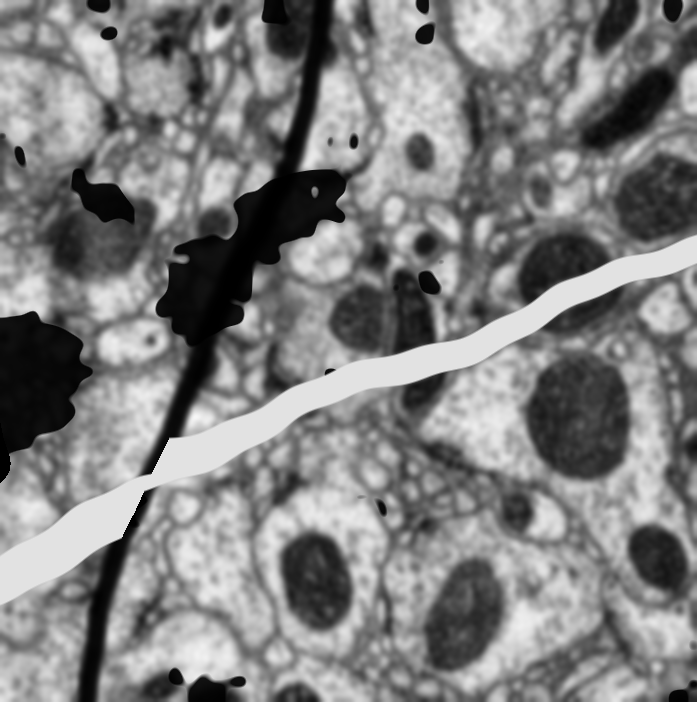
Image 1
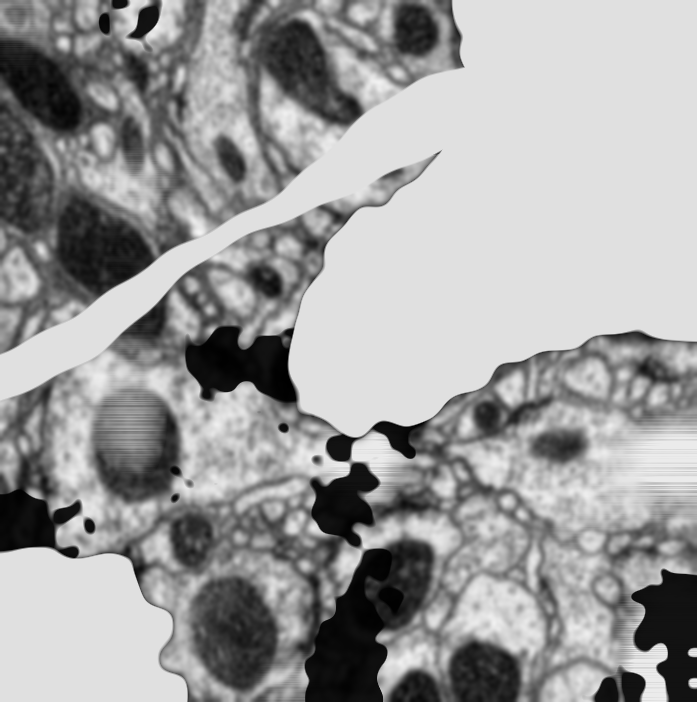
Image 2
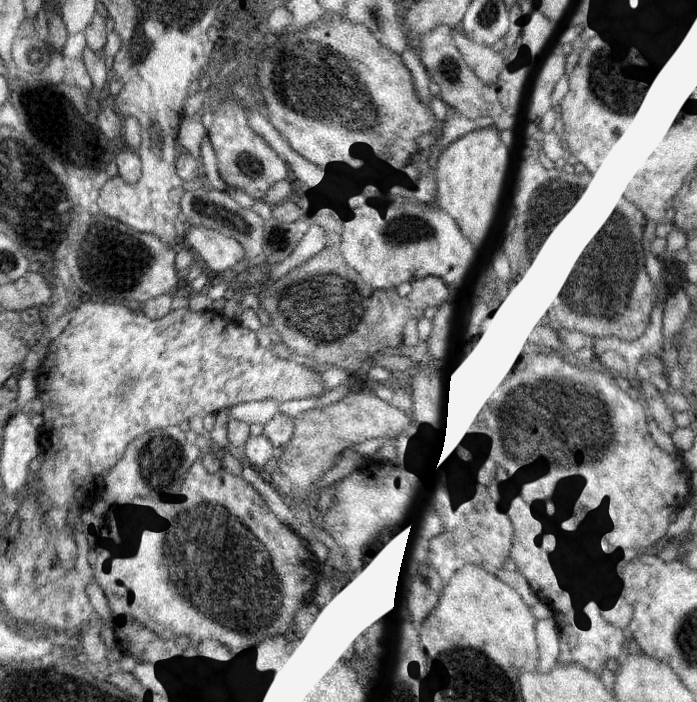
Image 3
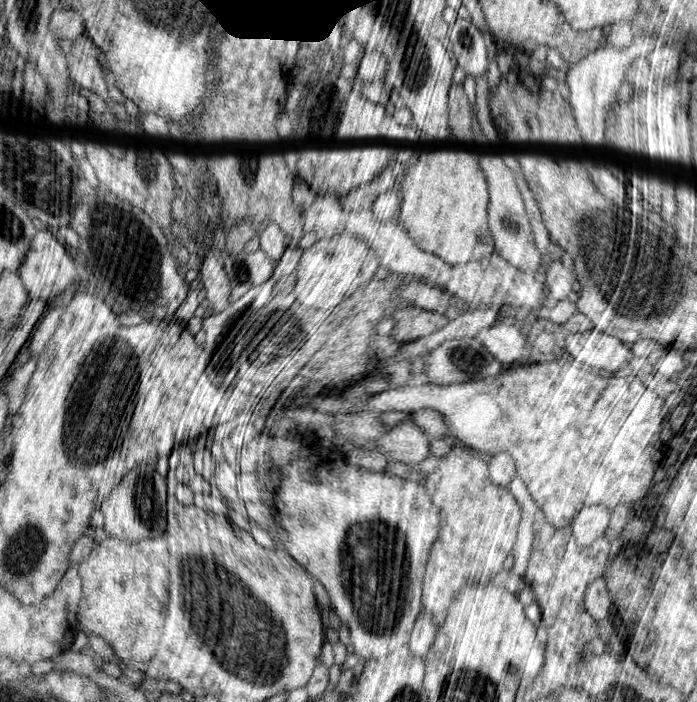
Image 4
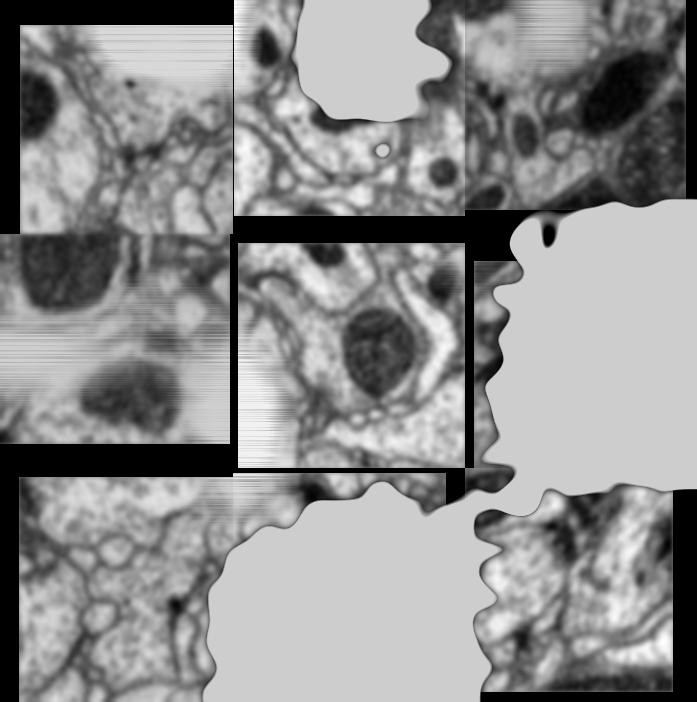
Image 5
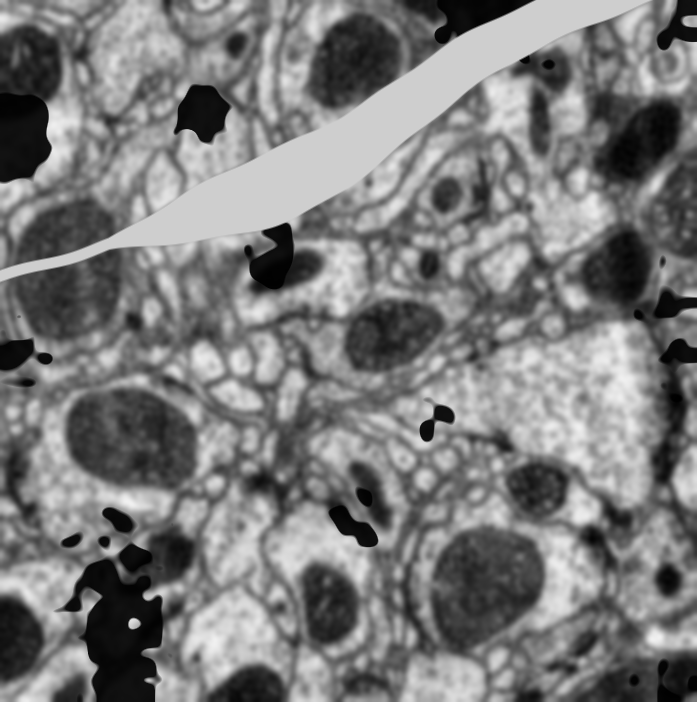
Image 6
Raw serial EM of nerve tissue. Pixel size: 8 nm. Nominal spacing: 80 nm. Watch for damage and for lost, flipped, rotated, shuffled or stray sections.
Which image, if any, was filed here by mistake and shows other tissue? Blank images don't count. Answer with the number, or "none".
none

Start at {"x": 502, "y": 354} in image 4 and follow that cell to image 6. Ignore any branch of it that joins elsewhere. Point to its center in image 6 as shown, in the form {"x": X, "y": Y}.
{"x": 208, "y": 365}

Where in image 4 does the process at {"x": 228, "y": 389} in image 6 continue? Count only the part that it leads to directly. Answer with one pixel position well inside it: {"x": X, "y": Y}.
{"x": 464, "y": 360}

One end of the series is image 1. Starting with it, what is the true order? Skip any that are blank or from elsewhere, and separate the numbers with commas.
1, 4, 2, 5, 3, 6

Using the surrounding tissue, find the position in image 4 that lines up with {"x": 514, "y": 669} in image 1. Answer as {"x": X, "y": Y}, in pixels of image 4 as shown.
{"x": 188, "y": 687}

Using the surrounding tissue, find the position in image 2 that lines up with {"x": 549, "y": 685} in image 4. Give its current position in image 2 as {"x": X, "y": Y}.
{"x": 566, "y": 668}

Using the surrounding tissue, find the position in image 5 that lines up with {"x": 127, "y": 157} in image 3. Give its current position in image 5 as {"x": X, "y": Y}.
{"x": 554, "y": 128}

